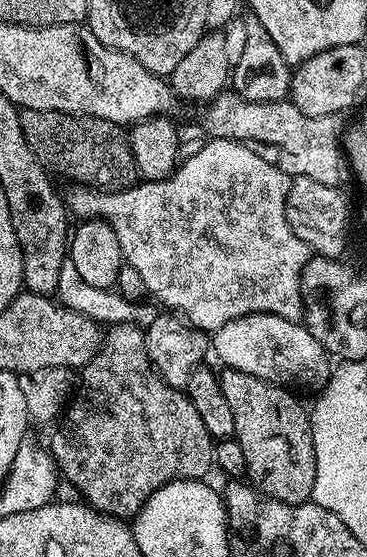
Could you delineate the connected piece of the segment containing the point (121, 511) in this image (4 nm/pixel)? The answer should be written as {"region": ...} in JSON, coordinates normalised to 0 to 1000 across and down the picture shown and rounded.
{"region":[[[319,580],[294,583],[281,601],[281,616],[270,619],[270,628],[240,646],[234,657],[223,659],[226,695],[215,700],[215,709],[191,724],[180,738],[193,747],[193,801],[172,801],[161,808],[161,824],[147,828],[158,849],[172,851],[218,880],[223,899],[259,916],[272,916],[281,923],[300,923],[305,930],[330,930],[338,934],[365,932],[398,899],[417,890],[422,880],[439,876],[455,865],[482,864],[488,860],[561,860],[564,849],[580,844],[580,788],[575,779],[559,768],[559,759],[548,756],[548,745],[537,741],[537,732],[526,732],[526,718],[488,697],[463,693],[444,679],[422,670],[422,661],[406,646],[401,630],[401,601],[392,587],[371,585],[362,580]]]}

